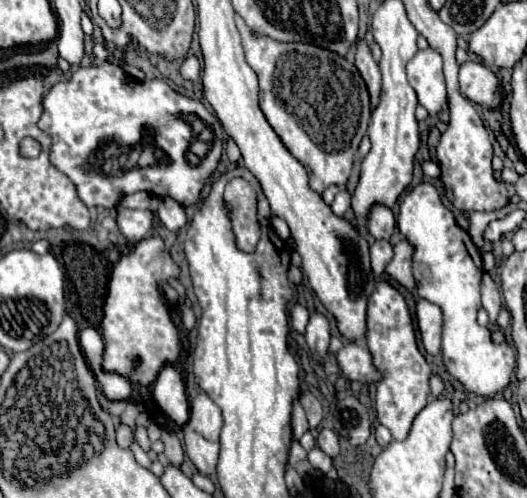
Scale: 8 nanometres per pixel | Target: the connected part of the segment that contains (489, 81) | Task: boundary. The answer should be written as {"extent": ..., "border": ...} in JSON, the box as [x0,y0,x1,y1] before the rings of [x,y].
{"extent":[459,61,505,109],"border":[[[475,61],[463,63],[459,67],[459,85],[469,101],[487,109],[501,109],[505,93],[501,89],[501,79],[489,67]]]}

